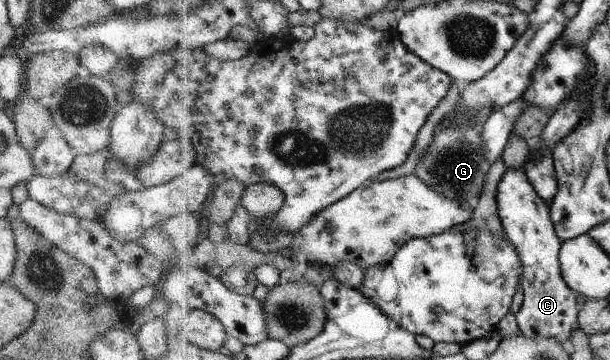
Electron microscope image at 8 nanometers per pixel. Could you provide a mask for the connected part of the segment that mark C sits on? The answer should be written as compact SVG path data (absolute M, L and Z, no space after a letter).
M518 169L506 170L498 183L495 198L503 231L522 261L521 286L524 301L520 311L515 314L518 328L522 336L529 339L555 338L567 343L571 334L579 327L579 321L576 321L578 299L570 291L559 265L562 242L551 221L550 205L535 193L525 171Z

